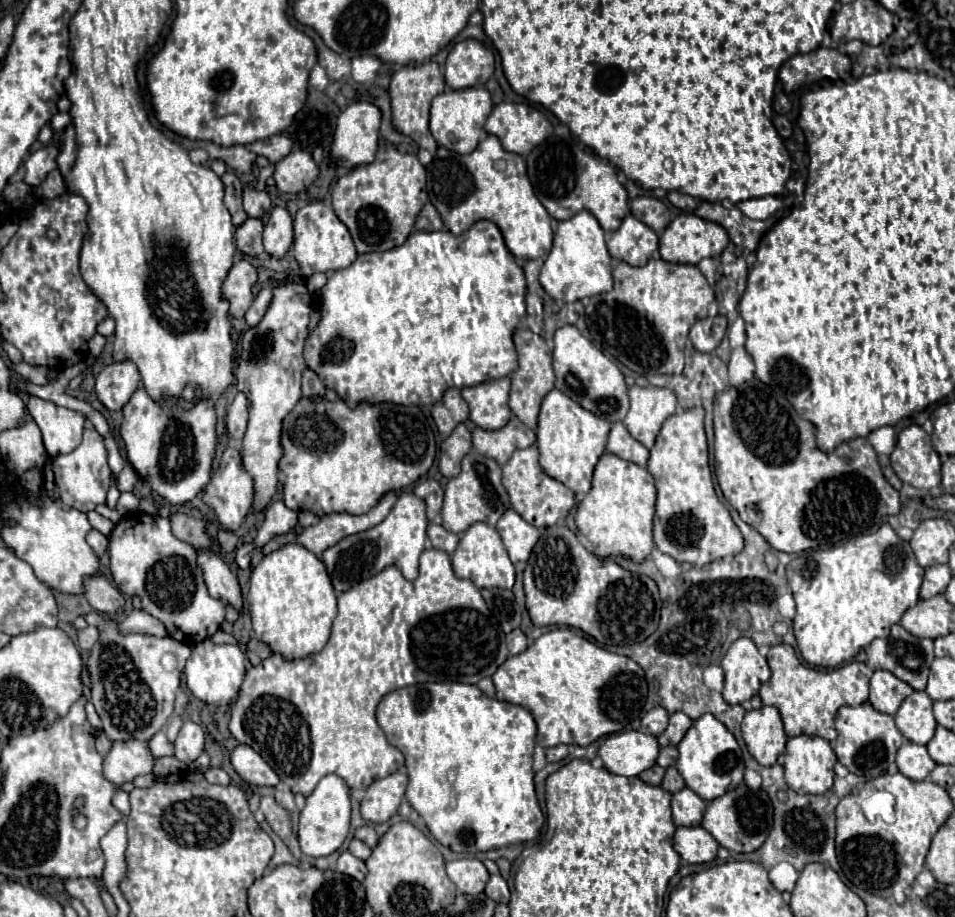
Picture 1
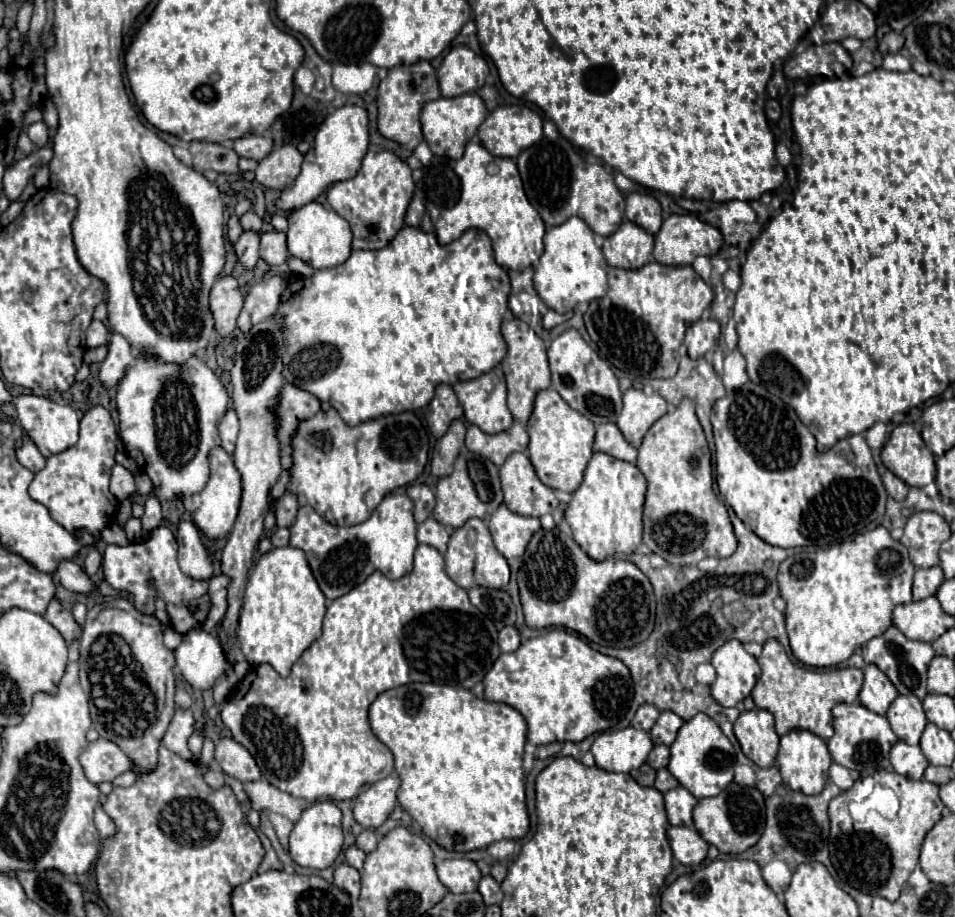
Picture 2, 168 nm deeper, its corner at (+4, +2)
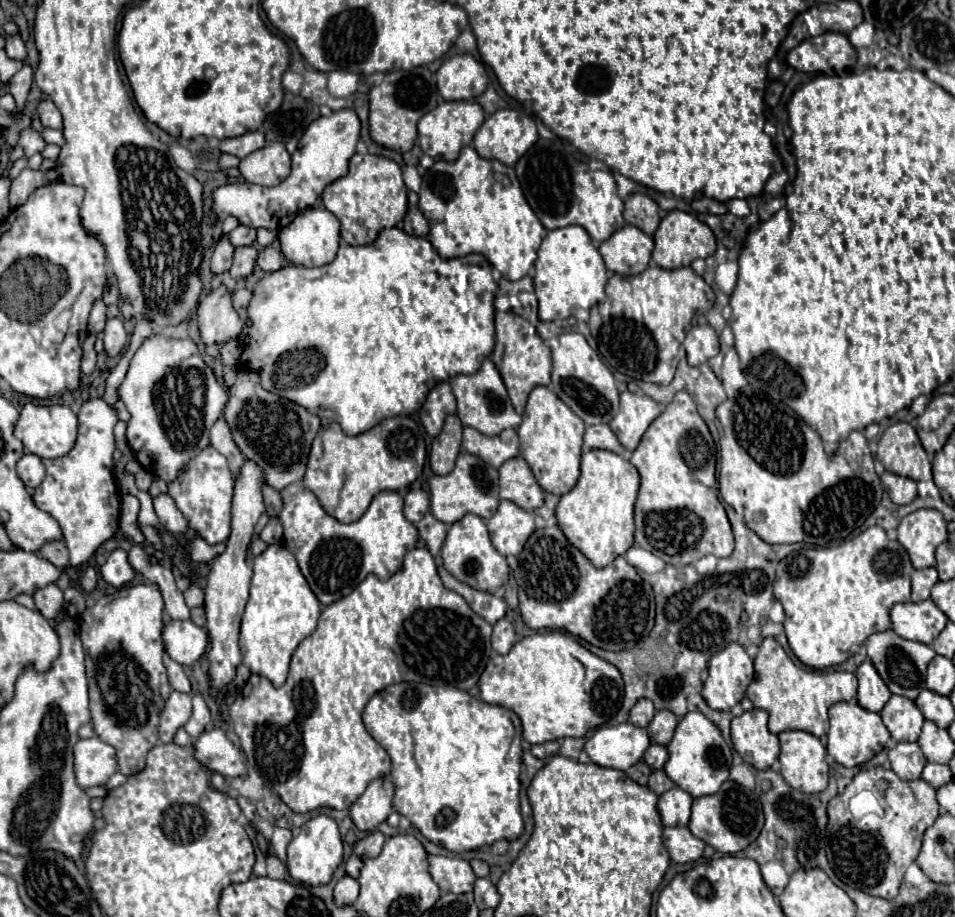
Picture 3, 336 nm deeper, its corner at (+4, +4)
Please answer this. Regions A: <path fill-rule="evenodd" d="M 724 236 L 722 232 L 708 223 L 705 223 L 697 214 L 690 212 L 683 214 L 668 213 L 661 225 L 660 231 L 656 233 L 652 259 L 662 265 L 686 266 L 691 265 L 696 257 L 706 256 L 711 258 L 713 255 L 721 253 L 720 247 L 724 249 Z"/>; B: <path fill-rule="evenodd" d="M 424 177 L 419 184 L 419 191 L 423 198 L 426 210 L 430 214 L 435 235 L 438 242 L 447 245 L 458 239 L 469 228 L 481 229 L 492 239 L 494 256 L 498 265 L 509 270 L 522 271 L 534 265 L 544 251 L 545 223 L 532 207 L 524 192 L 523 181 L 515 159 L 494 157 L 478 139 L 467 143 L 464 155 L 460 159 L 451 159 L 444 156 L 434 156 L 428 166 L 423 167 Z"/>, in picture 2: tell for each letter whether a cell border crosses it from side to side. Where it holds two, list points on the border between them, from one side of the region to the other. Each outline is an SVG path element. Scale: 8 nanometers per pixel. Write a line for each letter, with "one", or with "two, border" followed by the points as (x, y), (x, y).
A: one
B: one

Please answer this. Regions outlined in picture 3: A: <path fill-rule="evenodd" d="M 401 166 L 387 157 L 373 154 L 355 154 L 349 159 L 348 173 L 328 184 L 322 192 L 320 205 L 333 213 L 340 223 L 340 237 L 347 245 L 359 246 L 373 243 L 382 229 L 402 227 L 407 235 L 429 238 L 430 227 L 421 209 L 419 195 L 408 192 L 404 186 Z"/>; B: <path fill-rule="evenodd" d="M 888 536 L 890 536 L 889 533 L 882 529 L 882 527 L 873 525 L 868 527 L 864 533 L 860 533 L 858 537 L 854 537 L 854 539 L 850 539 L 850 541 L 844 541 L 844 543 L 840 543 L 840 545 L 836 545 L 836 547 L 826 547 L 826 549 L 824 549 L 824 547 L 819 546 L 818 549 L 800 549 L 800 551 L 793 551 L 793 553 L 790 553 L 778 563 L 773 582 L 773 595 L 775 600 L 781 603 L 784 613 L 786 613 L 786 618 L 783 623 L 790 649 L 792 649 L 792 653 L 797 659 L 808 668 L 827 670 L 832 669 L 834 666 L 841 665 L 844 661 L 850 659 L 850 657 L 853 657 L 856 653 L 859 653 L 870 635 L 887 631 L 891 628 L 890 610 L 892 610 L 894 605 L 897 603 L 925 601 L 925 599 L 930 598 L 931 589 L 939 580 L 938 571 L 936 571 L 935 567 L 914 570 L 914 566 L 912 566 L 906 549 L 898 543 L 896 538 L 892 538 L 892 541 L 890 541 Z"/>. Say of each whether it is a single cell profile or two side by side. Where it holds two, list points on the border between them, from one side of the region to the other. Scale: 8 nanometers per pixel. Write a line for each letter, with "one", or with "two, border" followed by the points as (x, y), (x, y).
A: two, border (408, 192), (406, 194), (406, 210), (402, 226)
B: two, border (915, 570), (910, 574), (911, 601)

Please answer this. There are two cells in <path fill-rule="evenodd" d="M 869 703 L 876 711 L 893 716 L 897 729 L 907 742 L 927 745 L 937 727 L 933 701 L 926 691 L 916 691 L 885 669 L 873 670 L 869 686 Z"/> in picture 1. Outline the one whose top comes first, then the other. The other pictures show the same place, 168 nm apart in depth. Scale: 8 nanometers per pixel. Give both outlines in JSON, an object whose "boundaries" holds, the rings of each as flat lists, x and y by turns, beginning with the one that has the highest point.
{"boundaries":[[[885,669,873,670,869,686,869,703,876,711,894,716,904,699,914,689]],[[916,691,908,695,893,719,905,740,919,745,927,745,937,727,933,701,926,691]]]}

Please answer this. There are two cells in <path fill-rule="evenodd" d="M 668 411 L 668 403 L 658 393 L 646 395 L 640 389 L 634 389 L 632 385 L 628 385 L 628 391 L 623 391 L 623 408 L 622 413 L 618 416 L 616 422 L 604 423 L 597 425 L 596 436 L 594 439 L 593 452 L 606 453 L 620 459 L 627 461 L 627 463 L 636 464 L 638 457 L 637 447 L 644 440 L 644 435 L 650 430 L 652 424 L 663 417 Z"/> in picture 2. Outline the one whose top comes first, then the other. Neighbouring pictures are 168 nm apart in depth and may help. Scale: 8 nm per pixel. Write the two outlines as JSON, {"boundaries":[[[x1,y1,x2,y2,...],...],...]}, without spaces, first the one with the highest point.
{"boundaries":[[[628,385,628,391,623,391,622,413,618,416,616,425,630,445,640,447,644,435,652,424,663,417,668,411,668,403,658,393,646,395,640,389]],[[615,422,597,425,593,452,606,453,632,464,636,464,638,457,637,448,626,441]]]}

